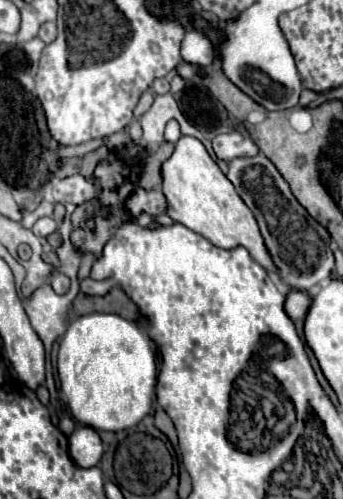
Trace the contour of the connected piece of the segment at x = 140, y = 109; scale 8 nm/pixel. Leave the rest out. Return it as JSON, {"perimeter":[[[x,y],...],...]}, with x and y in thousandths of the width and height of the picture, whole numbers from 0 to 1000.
{"perimeter":[[[426,182],[414,194],[408,194],[408,202],[402,202],[402,210],[397,210],[397,218],[391,218],[391,234],[408,234],[408,230],[420,230],[431,218],[437,218],[437,210],[443,210],[443,202],[449,202],[449,186],[437,186],[437,182]]]}

